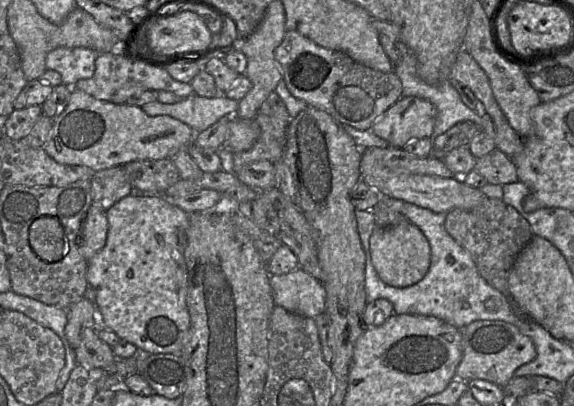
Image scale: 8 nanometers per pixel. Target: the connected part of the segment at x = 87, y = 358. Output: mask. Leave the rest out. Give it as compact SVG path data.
M86 329L80 344L74 349L75 359L78 364L86 368L107 368L117 359L113 348L99 338L98 329Z

